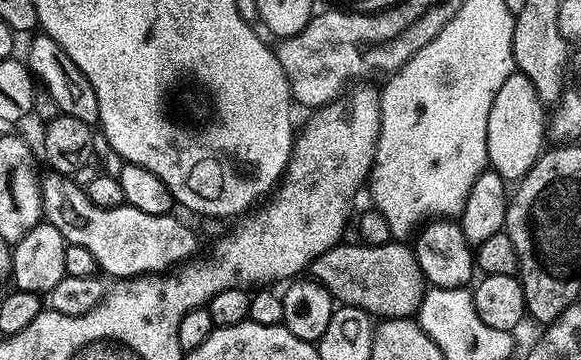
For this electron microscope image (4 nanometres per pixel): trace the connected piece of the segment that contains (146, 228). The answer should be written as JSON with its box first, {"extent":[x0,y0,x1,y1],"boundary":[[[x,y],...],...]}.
{"extent":[41,173,198,279],"boundary":[[[47,173],[47,178],[41,179],[42,188],[42,213],[45,221],[51,222],[66,238],[71,246],[88,248],[92,256],[96,256],[98,265],[103,275],[111,274],[111,279],[137,278],[139,274],[160,274],[171,268],[185,263],[195,257],[198,246],[198,238],[181,222],[174,218],[173,213],[153,214],[152,212],[140,212],[135,206],[117,206],[116,208],[100,208],[88,200],[85,189],[77,186],[73,177],[65,174]]]}

